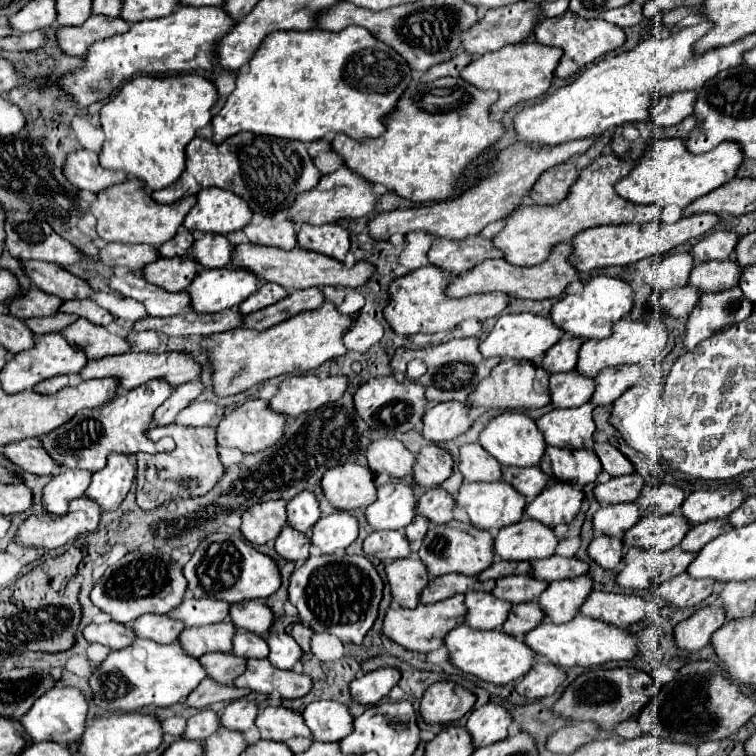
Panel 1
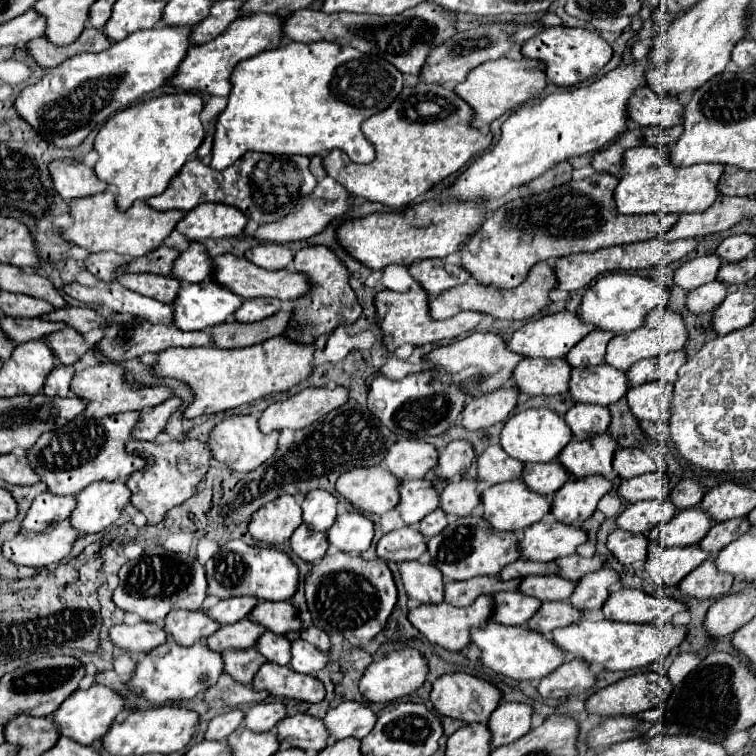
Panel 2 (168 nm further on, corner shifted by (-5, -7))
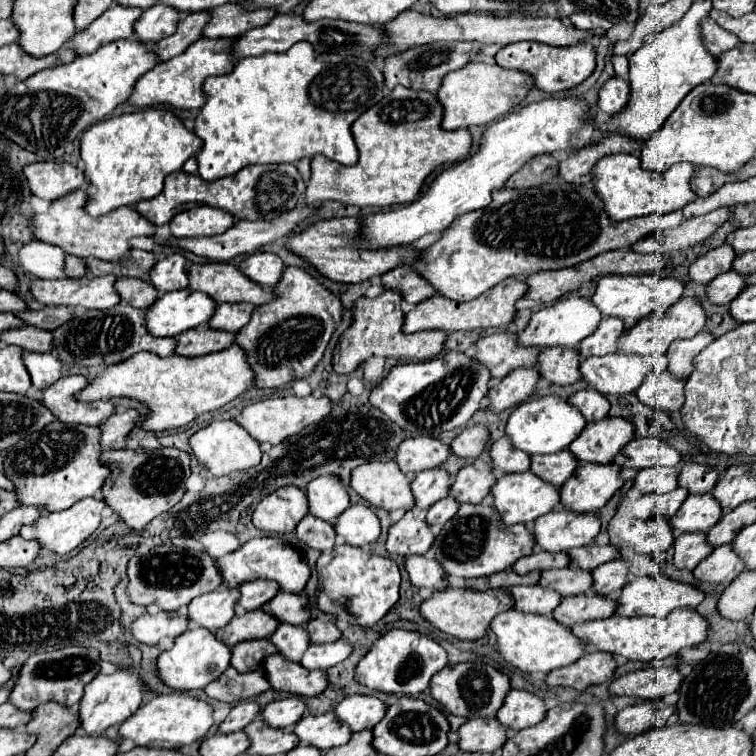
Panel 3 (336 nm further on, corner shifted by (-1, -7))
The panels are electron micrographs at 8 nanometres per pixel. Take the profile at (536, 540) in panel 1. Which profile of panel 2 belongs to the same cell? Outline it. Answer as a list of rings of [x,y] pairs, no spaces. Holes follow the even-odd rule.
[[[539,521],[525,529],[519,539],[521,559],[527,561],[555,561],[575,553],[575,547],[585,543],[587,533],[577,527],[567,527],[555,521]]]

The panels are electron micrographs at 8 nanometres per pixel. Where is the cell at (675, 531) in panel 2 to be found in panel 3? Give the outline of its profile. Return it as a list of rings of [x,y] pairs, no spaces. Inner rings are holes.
[[[713,493],[703,495],[689,495],[677,515],[671,517],[671,525],[675,533],[687,533],[687,531],[701,531],[707,533],[723,515],[721,503],[713,497]]]

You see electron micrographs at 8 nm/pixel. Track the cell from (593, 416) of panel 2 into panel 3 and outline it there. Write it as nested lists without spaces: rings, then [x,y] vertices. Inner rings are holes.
[[[583,389],[577,391],[569,397],[569,401],[583,413],[583,417],[587,421],[599,421],[609,413],[609,401],[607,397],[603,397],[599,391],[593,389]]]

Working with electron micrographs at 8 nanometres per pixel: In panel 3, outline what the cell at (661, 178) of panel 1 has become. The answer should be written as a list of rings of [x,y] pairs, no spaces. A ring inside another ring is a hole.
[[[617,153],[617,155],[607,155],[599,159],[599,163],[595,163],[593,191],[603,201],[605,213],[609,215],[611,221],[625,221],[651,213],[663,215],[663,213],[683,209],[687,203],[691,203],[691,199],[697,199],[697,195],[691,191],[689,185],[691,175],[693,175],[693,167],[689,163],[679,163],[663,173],[655,173],[655,171],[641,169],[637,157],[627,153]]]

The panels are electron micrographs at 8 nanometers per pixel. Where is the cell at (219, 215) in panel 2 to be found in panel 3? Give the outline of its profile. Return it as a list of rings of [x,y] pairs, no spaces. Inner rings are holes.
[[[193,207],[175,215],[169,223],[173,237],[197,237],[197,235],[219,235],[233,227],[235,219],[225,211],[213,207]]]

